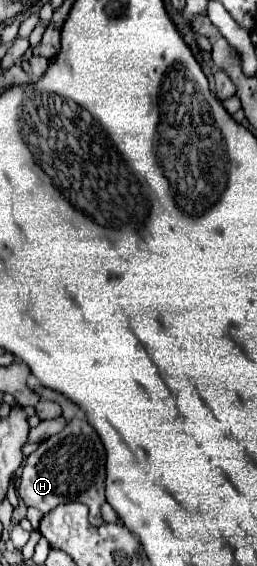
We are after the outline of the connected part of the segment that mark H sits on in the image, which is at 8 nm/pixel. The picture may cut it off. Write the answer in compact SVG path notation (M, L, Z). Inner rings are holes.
M75 417L67 423L67 427L61 433L49 437L47 441L41 441L39 447L25 459L19 485L17 485L17 493L29 507L37 507L41 513L49 513L59 503L71 503L71 501L85 503L89 507L89 521L95 527L99 527L103 523L101 505L105 503L105 447L97 431L85 419Z

